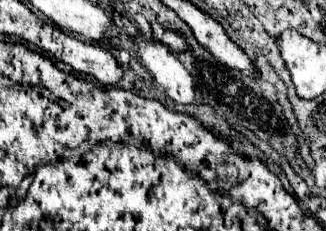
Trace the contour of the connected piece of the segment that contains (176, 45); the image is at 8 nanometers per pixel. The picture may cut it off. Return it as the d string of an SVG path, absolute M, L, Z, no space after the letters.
M166 31L164 35L162 35L162 39L160 39L166 47L170 47L172 51L182 51L182 49L188 49L188 45L184 43L184 39L178 35L178 33L174 33L174 31Z

